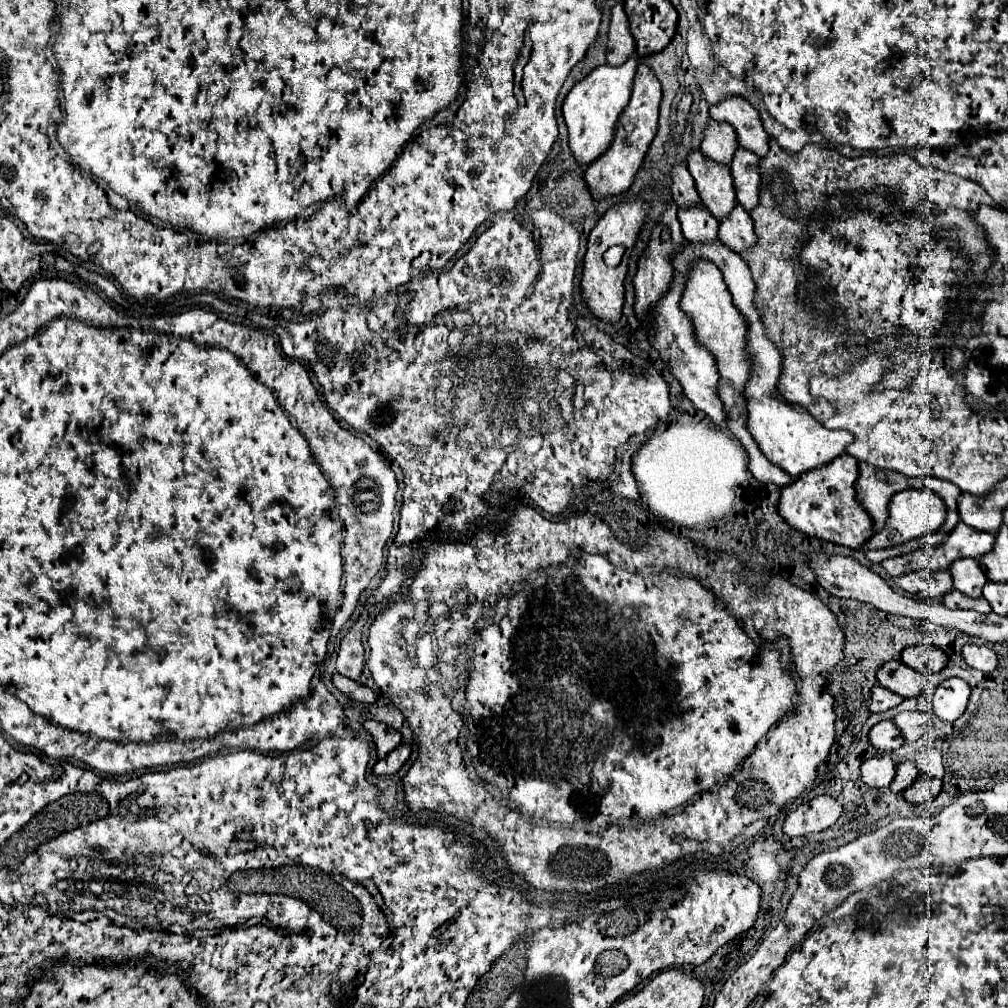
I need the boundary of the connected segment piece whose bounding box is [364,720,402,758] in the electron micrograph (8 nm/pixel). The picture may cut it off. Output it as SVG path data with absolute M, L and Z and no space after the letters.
M366 720L364 722L364 728L372 734L374 742L376 742L376 750L378 750L378 756L384 758L388 752L392 752L398 744L400 744L400 732L394 730L392 726L384 724L384 722L376 722L376 720Z

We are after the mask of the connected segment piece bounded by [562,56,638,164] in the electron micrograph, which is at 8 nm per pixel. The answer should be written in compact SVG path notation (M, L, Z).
M630 56L622 66L610 66L610 64L598 66L568 92L562 104L562 112L568 126L570 148L580 164L590 164L610 146L618 116L630 102L630 90L632 90L636 66L638 62L634 56Z

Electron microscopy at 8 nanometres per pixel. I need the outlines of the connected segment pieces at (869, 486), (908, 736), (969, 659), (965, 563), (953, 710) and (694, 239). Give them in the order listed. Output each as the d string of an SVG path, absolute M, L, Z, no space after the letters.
M860 464L860 476L856 480L856 496L866 512L874 520L874 530L882 530L888 520L888 504L892 496L904 488L910 488L906 476L898 472L884 472L870 464Z
M900 712L894 718L894 724L906 742L916 742L928 728L932 728L932 716L924 712Z
M966 644L960 654L962 654L964 662L966 662L970 668L980 670L980 672L992 672L992 670L998 666L996 652L990 650L990 648L986 648L986 646Z
M962 558L956 560L956 564L950 566L952 578L954 578L954 588L964 592L966 596L972 598L980 598L982 596L982 588L988 582L984 572L978 568L978 562L972 558Z
M962 678L944 680L934 694L934 712L944 722L958 720L968 704L970 686Z
M678 208L682 234L692 244L718 240L718 220L708 216L706 208Z

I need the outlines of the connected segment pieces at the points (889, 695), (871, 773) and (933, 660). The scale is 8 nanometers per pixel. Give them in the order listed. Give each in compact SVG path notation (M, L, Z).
M874 686L872 688L872 700L870 700L870 710L872 712L884 712L884 710L890 710L894 706L898 706L902 702L902 698L882 686Z
M876 756L866 760L862 766L862 782L870 788L886 788L894 780L896 764L890 756Z
M922 644L922 646L910 646L902 652L902 662L908 668L914 668L916 672L928 676L934 672L940 672L946 662L948 656L944 652L940 652L938 648L932 648L930 644Z

